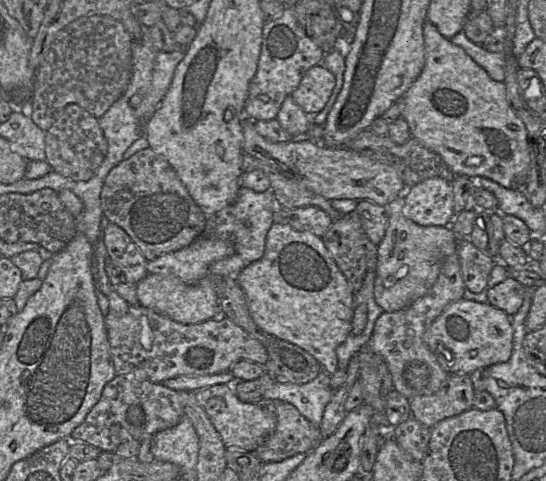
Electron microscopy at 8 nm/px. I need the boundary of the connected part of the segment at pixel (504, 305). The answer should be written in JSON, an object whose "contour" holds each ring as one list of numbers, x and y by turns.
{"contour":[[508,277,502,283,489,288,487,296,492,306,513,317,524,302,526,288,513,277]]}

